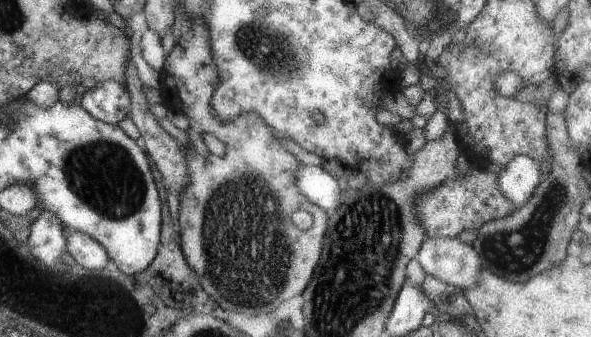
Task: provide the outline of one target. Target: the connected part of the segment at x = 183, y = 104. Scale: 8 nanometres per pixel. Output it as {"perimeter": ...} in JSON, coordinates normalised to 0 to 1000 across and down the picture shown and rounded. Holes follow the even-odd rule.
{"perimeter":[[[342,53],[316,62],[308,113],[296,125],[291,151],[281,160],[277,202],[271,217],[276,228],[274,246],[279,246],[284,226],[294,231],[298,309],[293,318],[308,326],[320,356],[315,389],[321,404],[321,439],[313,451],[318,546],[303,579],[301,668],[306,742],[313,769],[342,837],[345,861],[369,902],[406,902],[420,914],[426,932],[460,926],[481,890],[494,884],[497,872],[508,872],[521,849],[531,795],[541,772],[545,706],[555,671],[557,632],[548,617],[521,599],[521,588],[514,588],[504,570],[497,516],[511,493],[511,481],[484,445],[475,404],[455,386],[453,368],[440,338],[413,335],[389,362],[379,362],[369,344],[362,344],[354,297],[372,249],[372,226],[359,166],[355,89]],[[345,398],[359,398],[382,427],[379,463],[365,463],[352,442],[345,421]],[[501,623],[518,623],[528,635],[531,665],[521,682],[504,682],[494,671],[491,635]]]}

